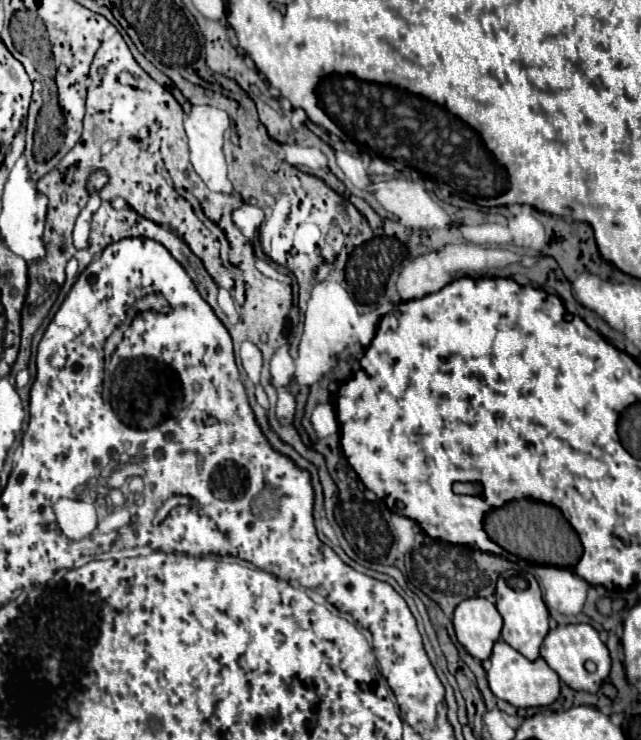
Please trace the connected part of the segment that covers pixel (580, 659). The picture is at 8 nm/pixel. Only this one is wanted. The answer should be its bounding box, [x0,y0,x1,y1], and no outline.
[540,624,610,692]

